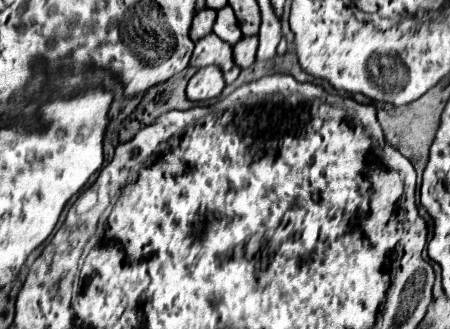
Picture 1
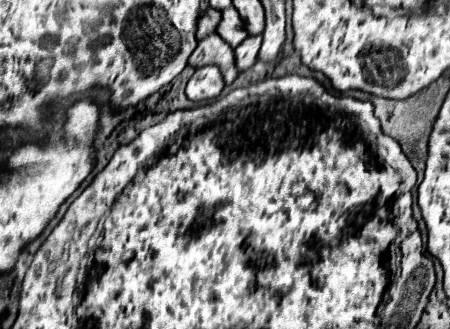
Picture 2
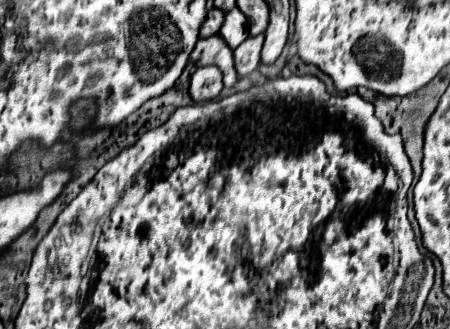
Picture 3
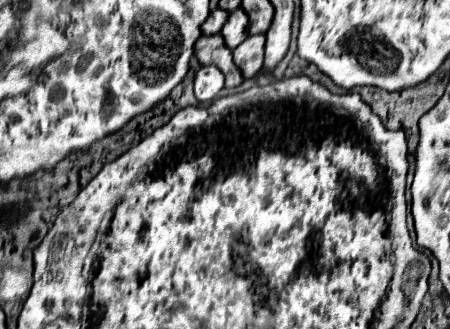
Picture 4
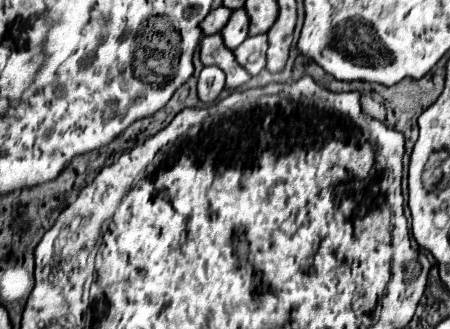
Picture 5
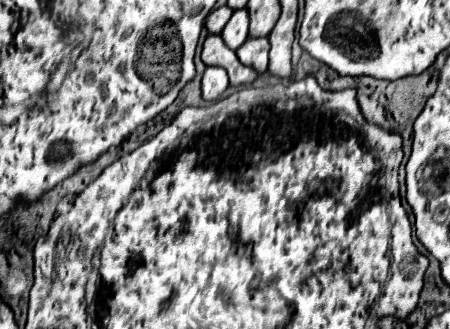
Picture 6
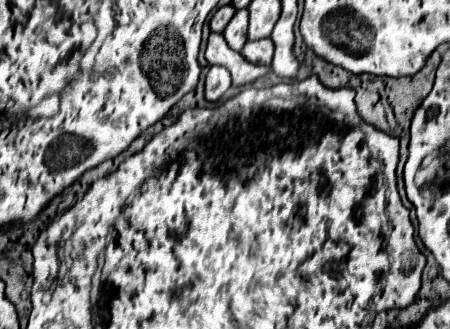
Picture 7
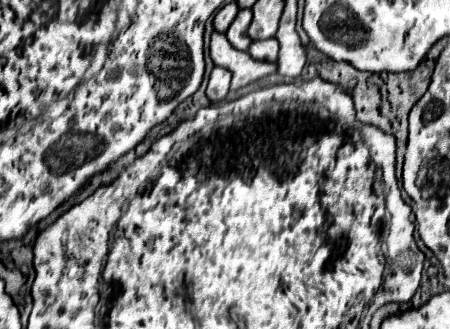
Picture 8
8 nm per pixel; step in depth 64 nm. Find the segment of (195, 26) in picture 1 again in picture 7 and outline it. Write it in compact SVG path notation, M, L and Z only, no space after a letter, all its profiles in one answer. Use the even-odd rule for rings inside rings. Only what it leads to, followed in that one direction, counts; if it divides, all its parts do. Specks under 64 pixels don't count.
M232 4L218 8L218 12L216 12L216 14L212 16L212 20L210 20L210 28L212 28L212 32L224 32L226 24L232 20L234 14L236 14L236 8L234 8Z

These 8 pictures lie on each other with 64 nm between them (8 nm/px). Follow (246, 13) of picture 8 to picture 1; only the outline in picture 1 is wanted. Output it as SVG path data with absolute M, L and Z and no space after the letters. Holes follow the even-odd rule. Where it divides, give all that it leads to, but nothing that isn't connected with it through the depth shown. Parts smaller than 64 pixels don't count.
M224 6L224 8L218 10L218 18L216 18L216 24L214 24L214 34L220 36L222 40L226 40L232 46L242 38L238 20L236 20L234 10L230 6Z

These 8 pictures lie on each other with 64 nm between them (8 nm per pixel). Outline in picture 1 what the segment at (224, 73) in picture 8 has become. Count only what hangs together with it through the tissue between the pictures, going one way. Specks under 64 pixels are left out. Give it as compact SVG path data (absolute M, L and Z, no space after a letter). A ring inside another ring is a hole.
M208 66L208 68L200 68L188 82L186 88L186 96L192 102L204 102L204 100L212 100L218 98L222 88L226 86L224 76L220 72L220 68Z

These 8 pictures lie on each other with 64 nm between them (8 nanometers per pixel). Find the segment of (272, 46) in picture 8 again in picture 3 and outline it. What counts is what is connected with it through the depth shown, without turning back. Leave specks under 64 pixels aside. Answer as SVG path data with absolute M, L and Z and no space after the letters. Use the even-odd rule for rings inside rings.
M264 34L252 36L252 38L244 40L244 42L234 50L234 62L236 62L236 70L238 70L238 76L240 76L240 78L250 76L254 70L258 70L262 44L264 44Z

